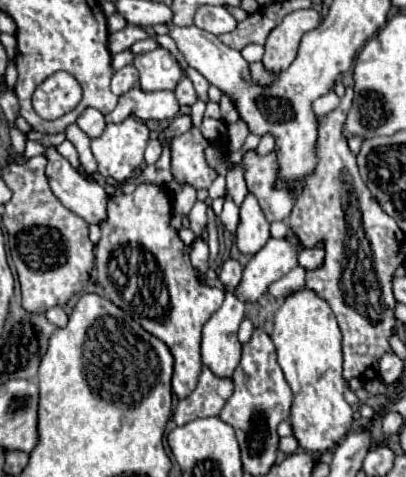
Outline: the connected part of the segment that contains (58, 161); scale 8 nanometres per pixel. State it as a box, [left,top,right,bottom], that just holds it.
[44,147,106,223]

